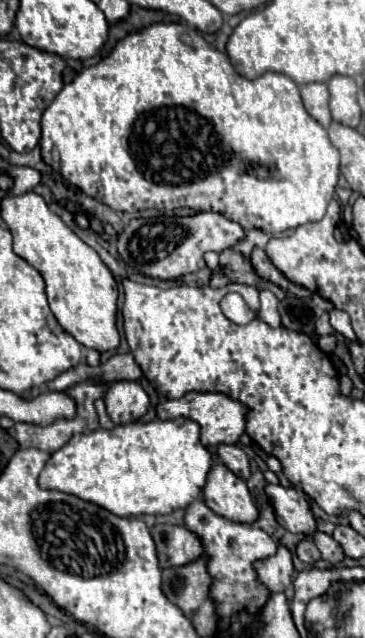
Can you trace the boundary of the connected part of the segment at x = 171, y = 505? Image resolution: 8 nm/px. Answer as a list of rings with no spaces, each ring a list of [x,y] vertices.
[[[177,417],[171,421],[149,421],[117,425],[113,429],[97,429],[87,435],[77,435],[69,445],[51,455],[49,463],[41,471],[41,487],[63,493],[73,493],[85,501],[93,501],[111,513],[121,517],[139,515],[165,515],[175,509],[183,509],[201,497],[207,473],[213,465],[213,455],[199,441],[199,423]]]

